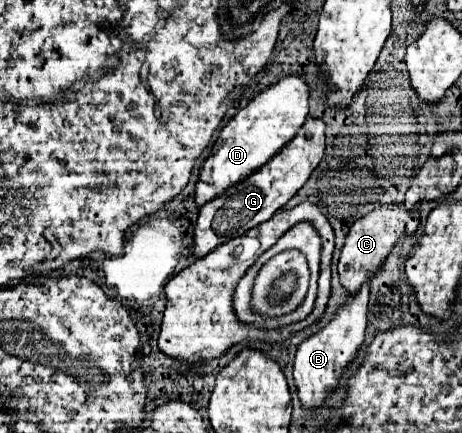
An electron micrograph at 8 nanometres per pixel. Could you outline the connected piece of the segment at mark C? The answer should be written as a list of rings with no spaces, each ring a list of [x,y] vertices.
[[[382,203],[368,215],[360,217],[350,225],[350,231],[346,233],[346,241],[342,247],[342,255],[338,261],[338,273],[340,273],[340,283],[348,293],[358,291],[358,287],[380,269],[382,261],[390,253],[392,245],[400,241],[404,235],[412,235],[420,225],[420,215],[416,209],[406,209],[402,203]]]

